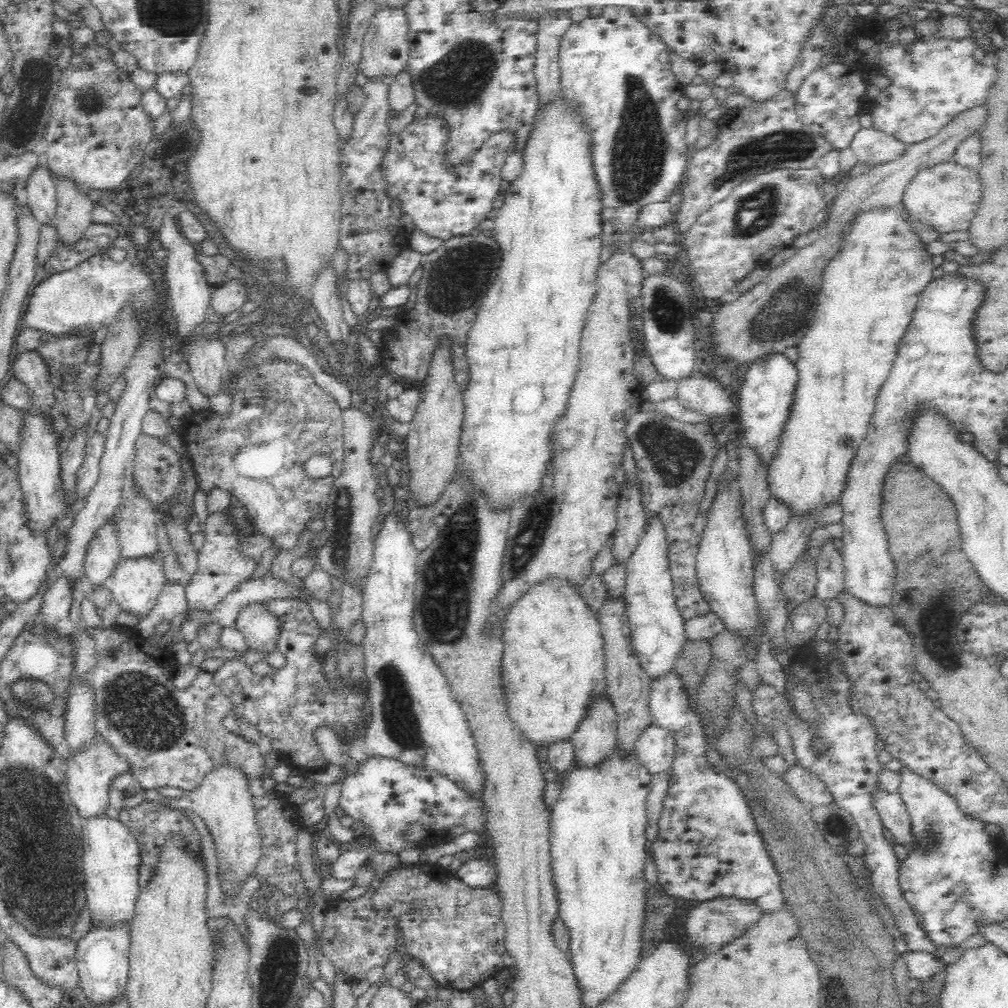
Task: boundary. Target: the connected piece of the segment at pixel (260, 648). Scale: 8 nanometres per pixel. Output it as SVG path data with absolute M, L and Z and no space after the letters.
M251 602L241 606L233 626L243 634L246 649L260 652L264 660L277 651L282 623L266 604Z

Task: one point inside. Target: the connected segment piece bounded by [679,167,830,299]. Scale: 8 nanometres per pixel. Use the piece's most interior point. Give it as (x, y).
(763, 215)

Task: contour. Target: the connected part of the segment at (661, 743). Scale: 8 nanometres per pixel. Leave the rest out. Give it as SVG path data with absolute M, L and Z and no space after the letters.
M648 725L637 738L634 749L638 759L652 774L670 769L674 764L674 735L658 726Z

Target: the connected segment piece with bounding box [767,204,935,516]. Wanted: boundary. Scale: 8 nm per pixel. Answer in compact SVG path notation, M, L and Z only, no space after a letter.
M902 204L859 210L843 226L837 253L823 268L823 282L816 299L814 316L796 344L798 382L790 418L782 432L782 446L767 471L771 495L788 501L796 514L806 514L816 505L839 499L850 461L867 433L875 400L889 375L900 340L912 321L922 289L934 276L934 262L928 246L914 232L914 219Z

